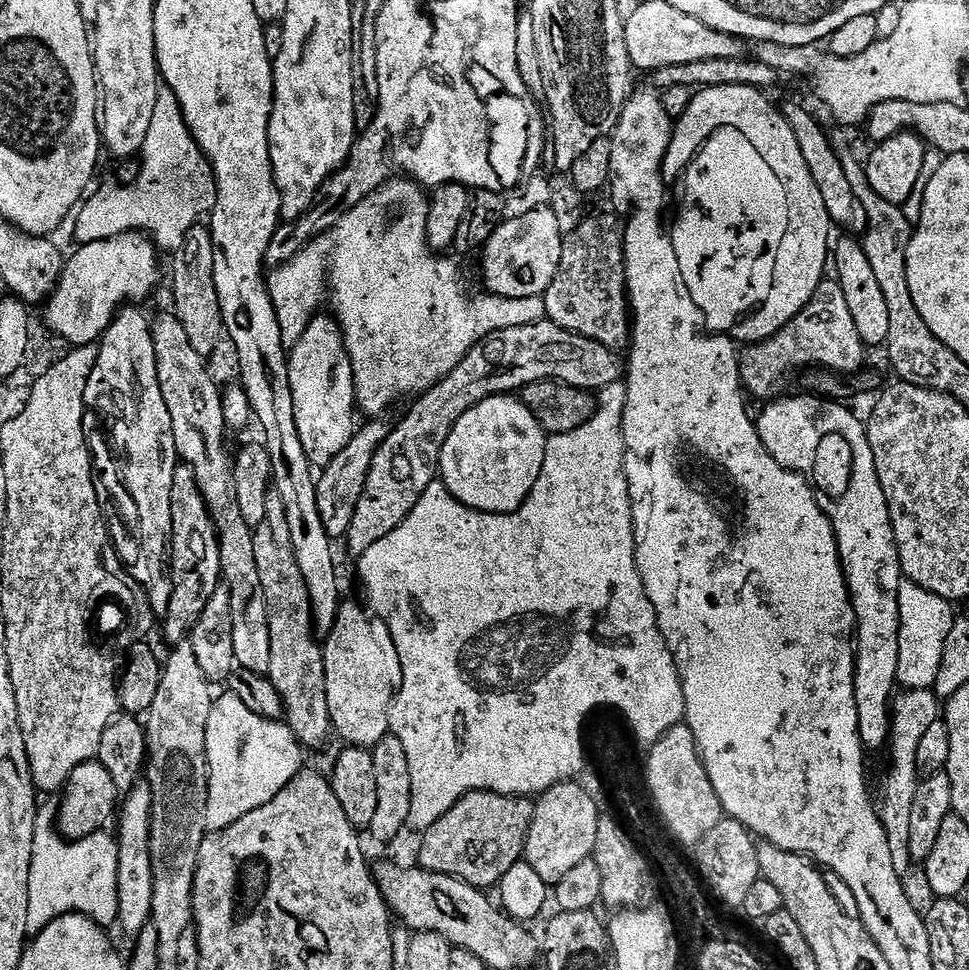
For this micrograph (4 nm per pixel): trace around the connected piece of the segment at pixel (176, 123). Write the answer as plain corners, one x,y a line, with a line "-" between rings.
161,87
150,134
142,153
141,174
133,184
93,191
79,205
74,220
88,224
88,240
105,240
124,233
150,234
157,249
178,250
191,228
216,207
216,176
192,132
186,126
178,98
172,89

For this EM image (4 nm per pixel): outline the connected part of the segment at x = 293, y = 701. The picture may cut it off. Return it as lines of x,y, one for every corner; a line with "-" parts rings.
275,490
268,493
266,506
268,507
266,518
253,531
252,537
254,538
254,562
258,562
258,574
262,577
262,594
266,594
266,614
270,618
270,670
267,677
282,698
284,720
288,728
305,749
311,750
311,748
322,747
332,732
332,719
326,702
324,650
314,635
312,603
306,578
302,578
298,558
294,558
294,542
290,542
290,525
286,523
286,506
282,506
282,498
278,498

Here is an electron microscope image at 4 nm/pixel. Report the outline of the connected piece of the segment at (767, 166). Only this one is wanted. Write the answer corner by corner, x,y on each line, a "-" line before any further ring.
714,86
699,89
693,95
686,114
675,121
672,130
672,141
664,159
665,165
688,164
684,168
684,201
680,204
680,213
676,216
676,225
671,225
672,245
678,254
678,266
682,270
682,282
686,282
686,290
690,290
690,298
694,298
694,306
698,306
702,324
709,333
728,334
732,327
743,316
751,314
755,308
764,307
764,317
760,320
760,340
769,340
782,326
786,326
814,298
821,280
825,279
824,267
830,264
830,240
828,235
834,229
834,222
828,216
826,202
822,202
822,194
818,186
814,186
814,177
810,175
810,166
806,166
806,158
802,158
802,150
798,150
798,138
794,138
794,130
790,130
790,122
779,107
775,108
767,100
765,93
750,86

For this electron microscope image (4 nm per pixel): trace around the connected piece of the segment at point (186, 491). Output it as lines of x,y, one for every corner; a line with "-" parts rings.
177,467
174,474
172,513
174,514
174,530
170,545
172,593
170,606
162,618
162,624
164,624
164,636
170,642
169,645
175,646
185,643
191,637
198,618
202,618
202,610
206,610
206,602
210,602
210,598
222,584
220,537
216,530
216,523
212,520
200,493
194,470
190,467

